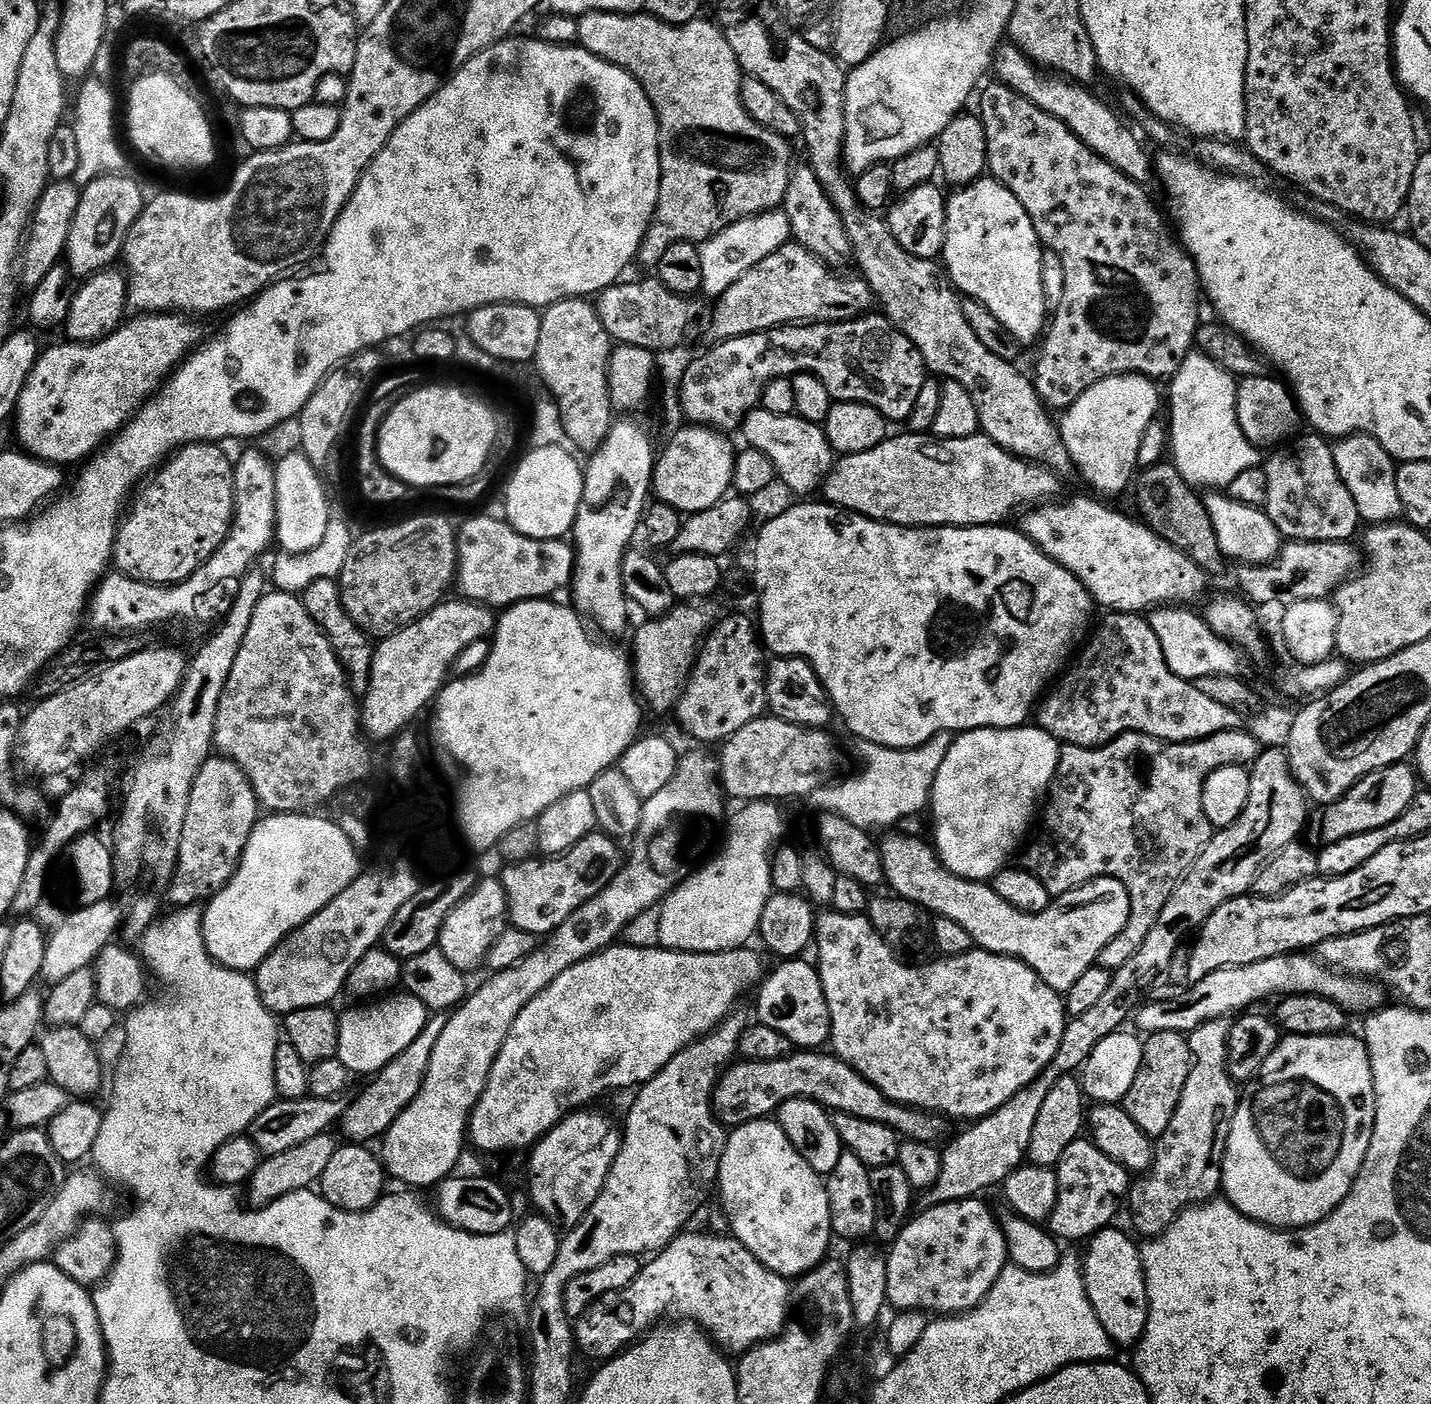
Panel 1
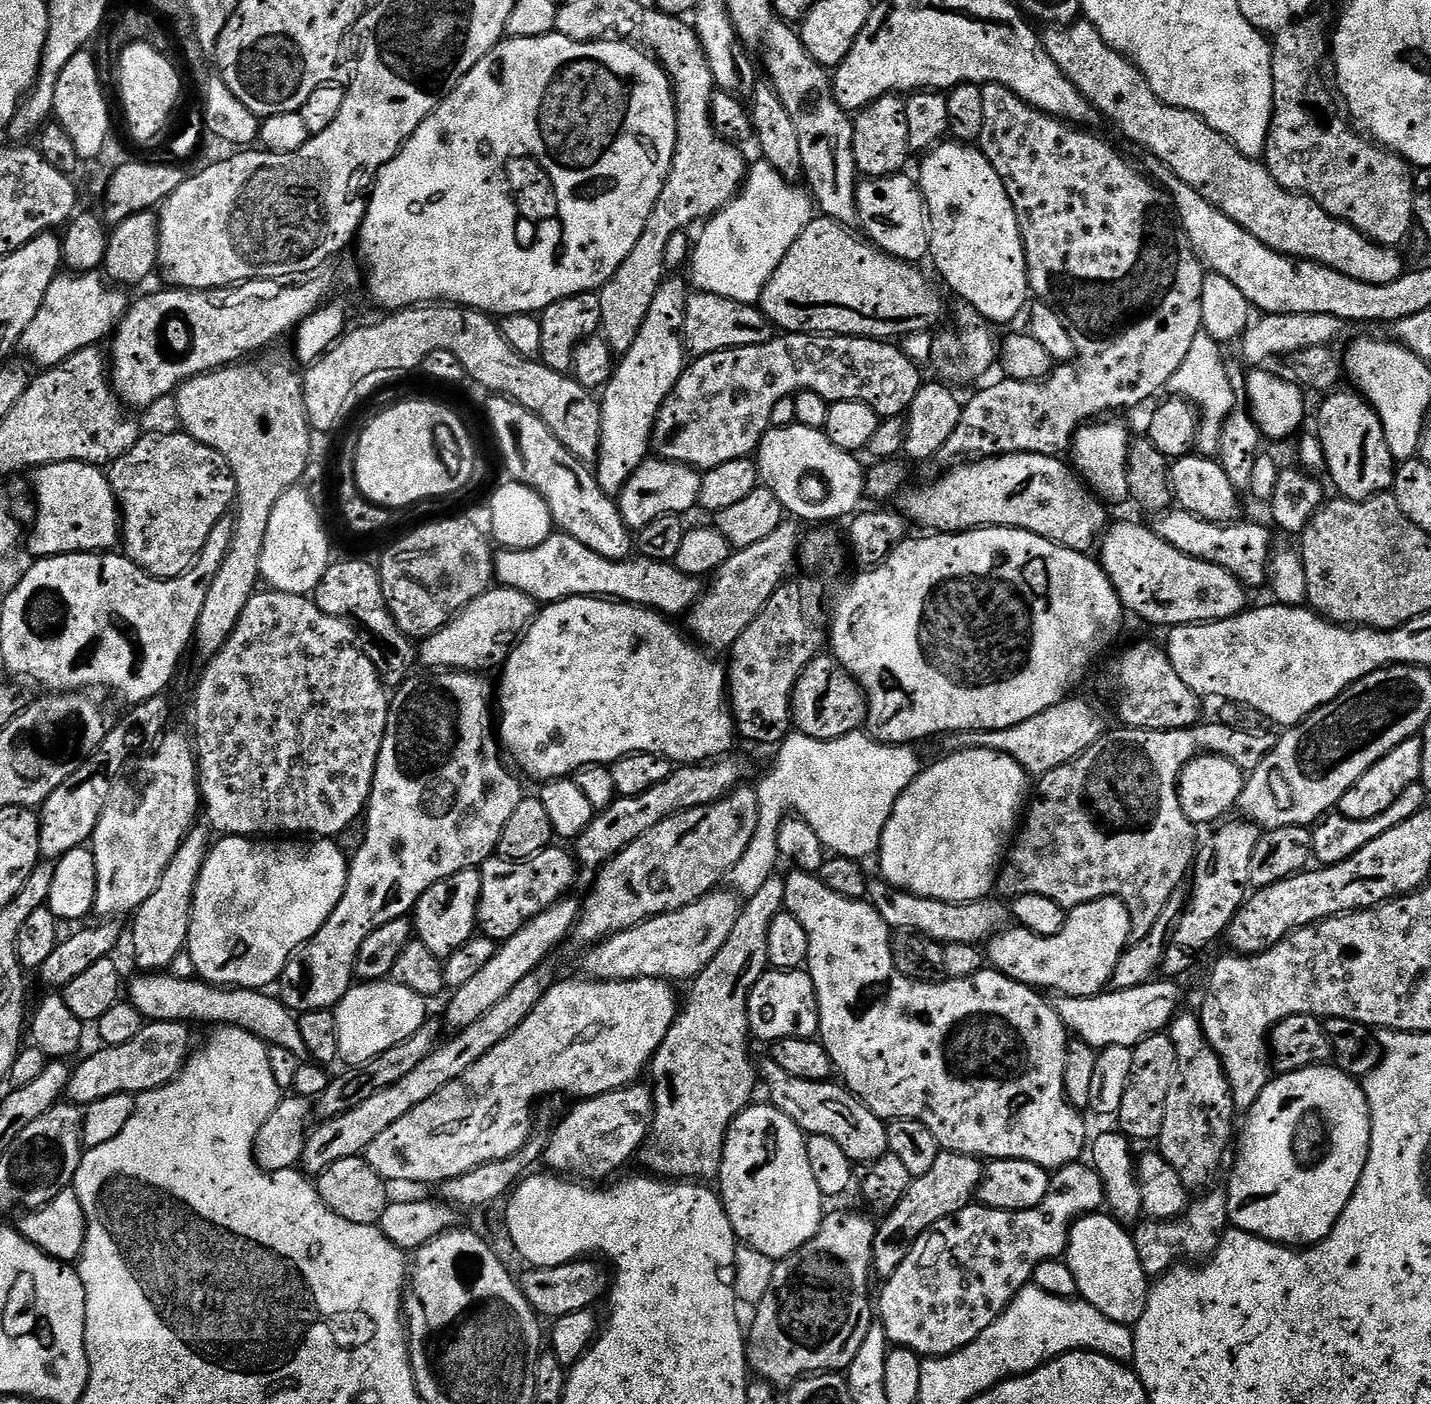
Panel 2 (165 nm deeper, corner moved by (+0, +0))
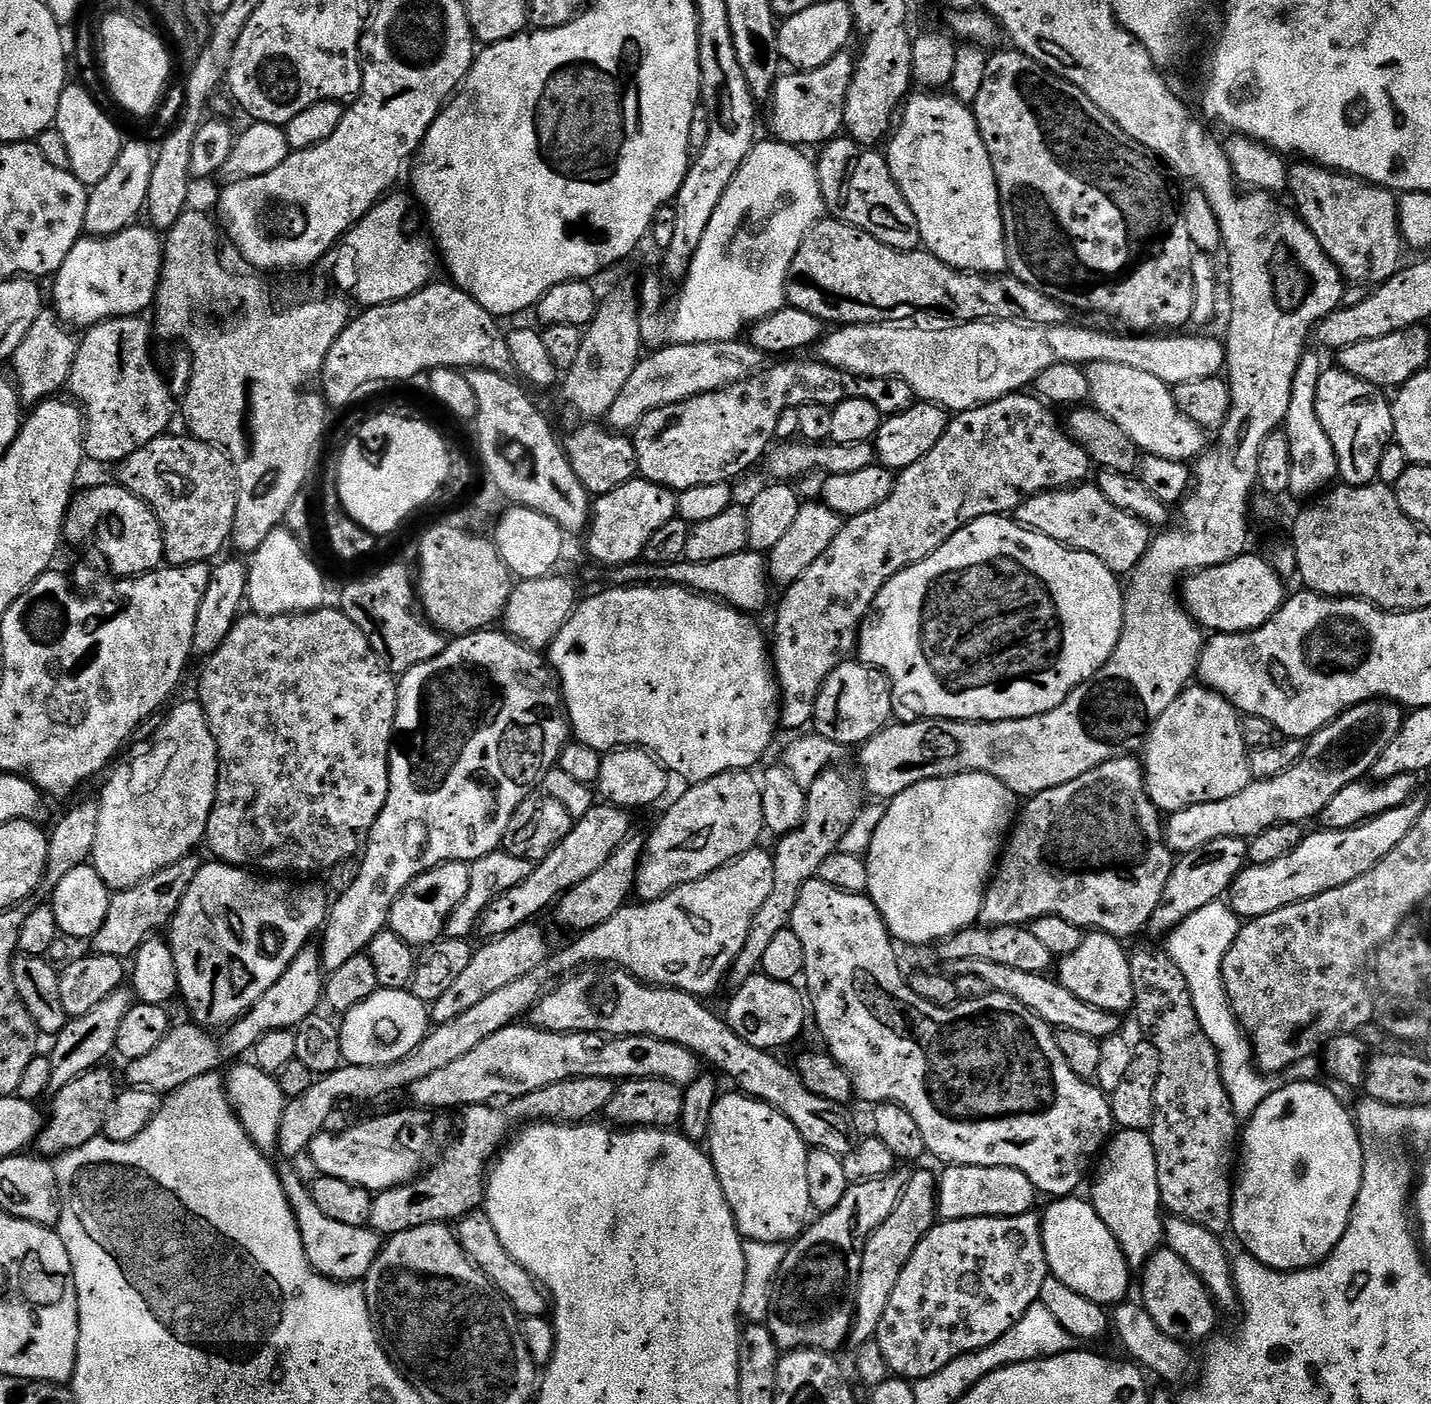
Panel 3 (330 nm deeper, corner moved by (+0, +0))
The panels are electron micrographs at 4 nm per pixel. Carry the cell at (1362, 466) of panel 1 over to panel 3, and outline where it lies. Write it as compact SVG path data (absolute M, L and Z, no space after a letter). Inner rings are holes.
M1339 366L1325 367L1318 379L1317 388L1317 412L1318 419L1330 441L1334 444L1334 452L1337 454L1339 479L1347 487L1357 488L1363 484L1371 484L1379 477L1382 454L1387 452L1393 443L1394 418L1392 417L1392 404L1386 397L1385 389L1376 388L1370 382L1362 378L1354 378L1354 374L1345 372Z

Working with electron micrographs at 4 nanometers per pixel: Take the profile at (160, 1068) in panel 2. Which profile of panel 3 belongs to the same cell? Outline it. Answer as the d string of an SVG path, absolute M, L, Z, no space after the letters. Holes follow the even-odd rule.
M305 947L290 962L282 978L278 978L278 982L274 982L274 986L270 986L266 994L262 994L262 998L258 998L258 1002L254 1002L254 1006L239 1020L227 1025L217 1035L221 1035L217 1040L212 1037L215 1035L209 1029L195 1022L173 1023L162 1042L154 1046L154 1050L142 1054L137 1060L127 1061L127 1083L133 1088L147 1088L157 1094L171 1094L194 1078L223 1069L229 1062L239 1061L243 1057L240 1055L243 1052L251 1053L270 1030L295 1030L306 1018L317 1015L319 1008L316 1007L321 1007L322 1004L325 979L326 973L320 962L319 947Z

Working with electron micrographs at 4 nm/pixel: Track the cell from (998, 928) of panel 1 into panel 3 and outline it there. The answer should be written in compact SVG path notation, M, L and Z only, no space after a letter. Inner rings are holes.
M1089 931L1078 950L1069 956L1059 957L1058 979L1062 986L1066 986L1066 990L1070 990L1070 994L1074 994L1074 998L1082 998L1082 1002L1090 1002L1090 1006L1098 1006L1102 1010L1124 1014L1128 1007L1131 1009L1136 1003L1134 978L1130 978L1129 955L1129 949L1110 934Z

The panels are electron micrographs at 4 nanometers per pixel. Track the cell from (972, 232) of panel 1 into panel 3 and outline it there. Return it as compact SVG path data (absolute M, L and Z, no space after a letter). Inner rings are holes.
M924 90L919 94L921 96L909 95L903 105L898 123L887 141L886 155L890 174L894 174L894 182L898 182L902 190L902 198L910 202L914 218L918 218L921 245L959 272L1007 273L1008 255L998 182L994 178L990 154L976 125L976 115L969 105L963 104L951 94L937 94L932 90Z

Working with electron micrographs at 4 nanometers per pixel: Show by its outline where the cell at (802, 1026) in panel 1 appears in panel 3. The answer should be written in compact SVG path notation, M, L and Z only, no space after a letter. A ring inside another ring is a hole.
M757 974L749 978L745 984L739 985L728 1004L726 1019L728 1024L750 1046L765 1050L780 1050L792 1044L800 1036L804 1028L804 1012L806 1016L806 1000L796 989L795 983L778 982L774 978Z

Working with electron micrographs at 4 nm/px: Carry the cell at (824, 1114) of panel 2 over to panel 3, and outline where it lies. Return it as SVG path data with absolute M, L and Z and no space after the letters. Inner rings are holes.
M588 966L583 970L573 971L559 981L553 992L545 991L530 1009L530 1023L534 1028L551 1032L601 1032L603 1036L653 1036L659 1040L669 1040L678 1046L686 1046L695 1056L699 1056L705 1065L713 1064L720 1072L725 1072L733 1080L735 1087L746 1096L766 1102L776 1108L798 1130L809 1149L821 1148L830 1154L843 1158L852 1149L852 1116L845 1105L830 1102L830 1098L818 1098L818 1094L810 1094L804 1088L802 1078L798 1078L795 1067L791 1063L783 1064L779 1055L763 1048L750 1046L728 1024L723 1015L715 1016L707 1008L705 1001L698 996L691 996L677 988L661 988L654 984L646 984L637 976L630 975L623 968L615 966L601 970L596 966Z

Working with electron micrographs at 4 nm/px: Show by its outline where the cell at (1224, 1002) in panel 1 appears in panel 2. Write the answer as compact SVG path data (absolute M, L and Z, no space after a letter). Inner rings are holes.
M1156 978L1151 984L1134 986L1134 990L1105 990L1099 996L1062 996L1057 995L1054 1000L1054 1007L1058 1018L1062 1018L1064 1027L1069 1033L1075 1034L1079 1039L1085 1040L1092 1048L1097 1050L1109 1048L1110 1046L1126 1046L1135 1048L1138 1042L1142 1042L1148 1036L1156 1032L1164 1032L1176 1019L1181 1011L1180 988L1175 979Z

